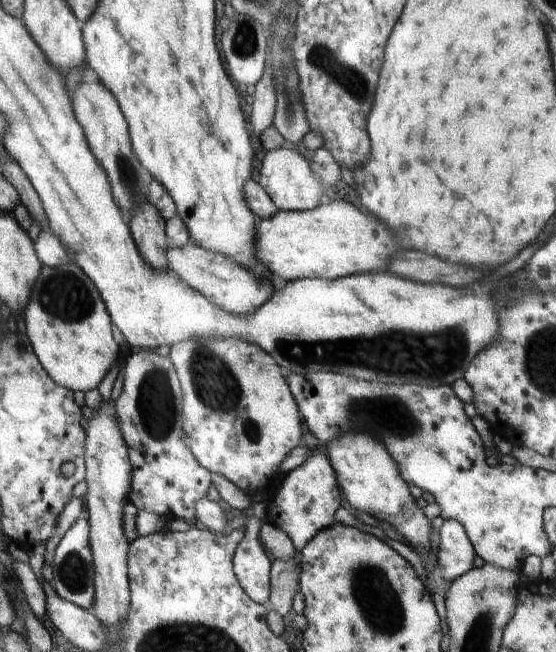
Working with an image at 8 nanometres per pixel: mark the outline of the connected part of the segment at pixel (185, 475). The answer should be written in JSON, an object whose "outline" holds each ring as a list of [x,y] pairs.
{"outline":[[[149,350],[126,351],[126,364],[124,388],[116,401],[116,408],[118,408],[120,426],[124,430],[124,438],[130,446],[132,480],[130,480],[129,502],[137,510],[170,518],[182,518],[193,524],[196,519],[197,502],[207,496],[208,490],[212,486],[212,473],[198,464],[194,453],[190,452],[190,448],[184,440],[182,408],[185,399],[184,393],[181,391],[177,368],[174,368],[173,360],[170,360],[168,355],[160,356],[156,351]]]}

